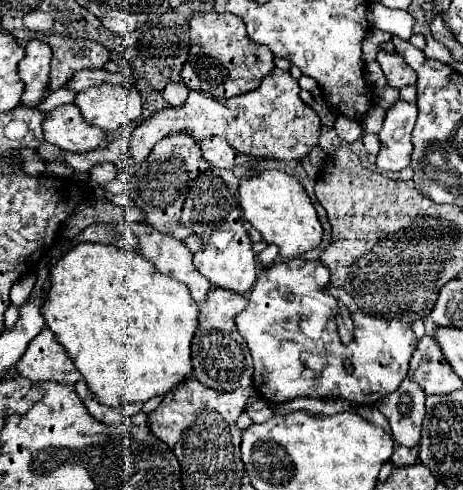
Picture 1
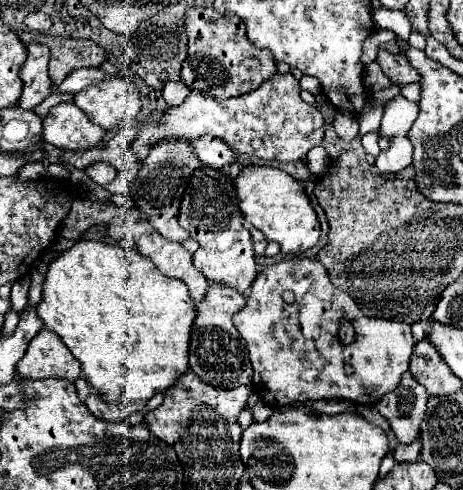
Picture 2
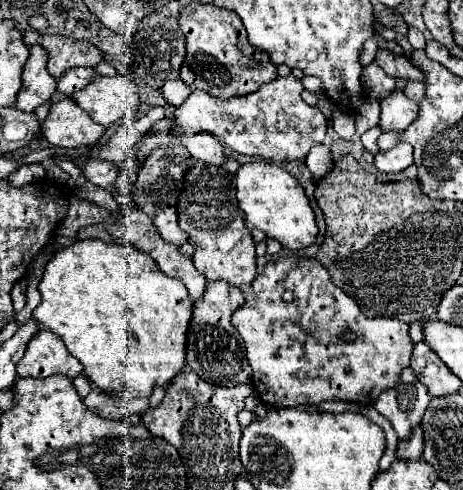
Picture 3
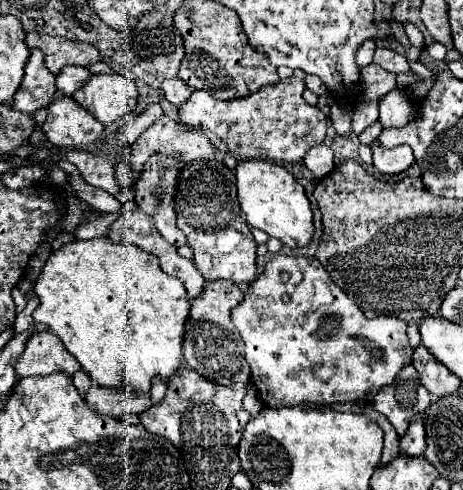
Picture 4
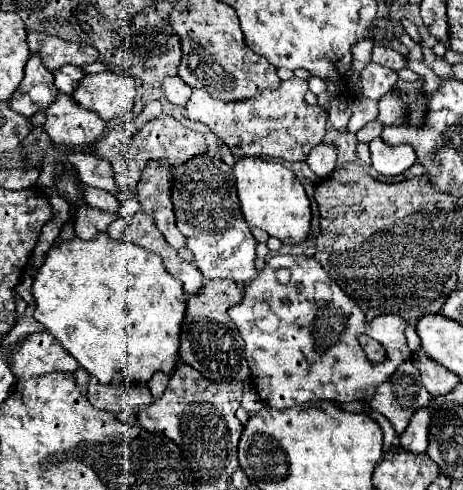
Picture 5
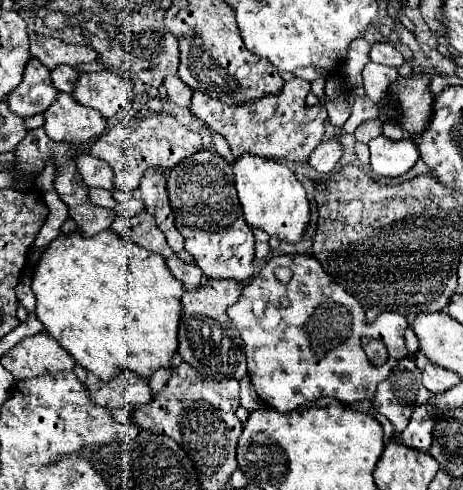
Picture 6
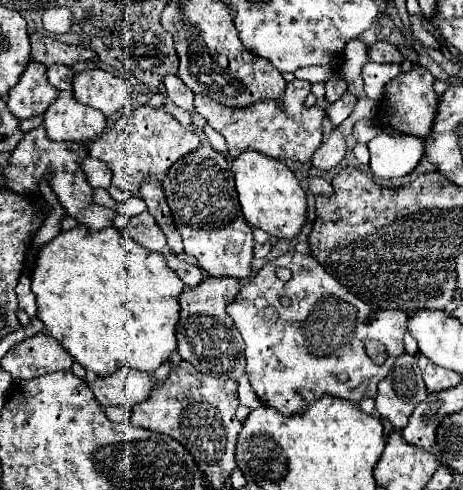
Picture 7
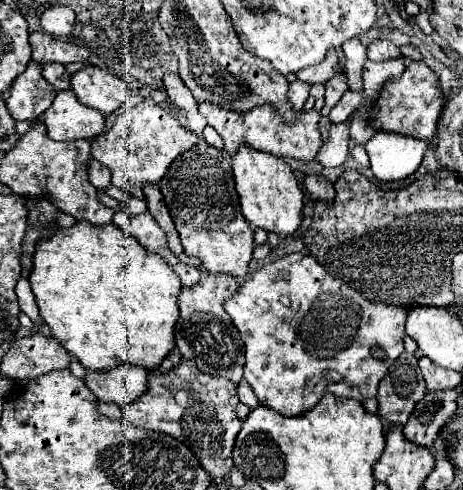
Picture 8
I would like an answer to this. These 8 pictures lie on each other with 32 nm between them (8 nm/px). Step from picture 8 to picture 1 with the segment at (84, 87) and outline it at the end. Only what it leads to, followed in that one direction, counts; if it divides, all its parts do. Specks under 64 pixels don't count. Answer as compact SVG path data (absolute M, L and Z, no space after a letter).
M102 84L78 92L74 104L80 108L84 120L104 132L116 132L128 122L142 116L142 100L136 88Z

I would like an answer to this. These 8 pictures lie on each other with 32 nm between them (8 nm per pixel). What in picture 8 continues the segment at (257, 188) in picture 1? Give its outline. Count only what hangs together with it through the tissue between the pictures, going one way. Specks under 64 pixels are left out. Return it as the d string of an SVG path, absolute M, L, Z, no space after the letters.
M240 148L238 154L232 158L232 172L236 192L240 196L242 214L254 228L274 232L280 238L292 236L298 230L298 226L302 224L304 192L284 160L266 156L266 152L256 152L254 148Z

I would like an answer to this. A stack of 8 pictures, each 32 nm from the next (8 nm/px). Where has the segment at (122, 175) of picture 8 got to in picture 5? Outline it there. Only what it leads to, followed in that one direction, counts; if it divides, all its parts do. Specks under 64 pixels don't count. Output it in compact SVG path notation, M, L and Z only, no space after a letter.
M162 114L160 118L142 126L142 130L132 140L126 140L122 128L110 130L108 136L104 136L96 144L94 152L112 162L114 172L116 172L116 182L118 182L120 190L134 190L138 180L140 180L140 174L142 174L144 166L148 164L148 160L160 160L160 162L168 162L168 164L174 164L174 166L184 164L190 158L208 154L208 144L206 144L206 140L200 132L194 132L194 130L186 128L184 124L180 124L178 120L174 120L172 116Z

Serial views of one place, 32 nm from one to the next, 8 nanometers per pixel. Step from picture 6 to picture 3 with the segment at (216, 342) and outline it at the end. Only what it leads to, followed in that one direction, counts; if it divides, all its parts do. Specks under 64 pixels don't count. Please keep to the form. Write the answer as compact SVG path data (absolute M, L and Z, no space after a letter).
M218 280L216 284L208 282L204 296L194 304L194 318L188 328L186 360L188 366L206 382L232 388L238 384L250 384L252 380L252 368L246 360L244 340L230 322L234 310L238 310L242 304L244 294L238 288L224 284L222 280Z

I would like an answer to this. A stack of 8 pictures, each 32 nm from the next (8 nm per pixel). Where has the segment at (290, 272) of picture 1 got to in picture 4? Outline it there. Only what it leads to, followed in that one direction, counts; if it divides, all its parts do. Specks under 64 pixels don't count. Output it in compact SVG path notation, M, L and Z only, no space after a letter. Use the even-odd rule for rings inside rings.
M276 254L264 268L264 272L250 284L250 292L244 294L244 304L232 310L232 322L238 328L246 344L246 360L252 370L252 384L264 402L270 408L286 408L298 404L326 404L326 402L372 402L380 388L394 382L400 368L410 364L412 346L406 336L406 320L398 316L374 316L368 320L360 306L342 292L324 270L316 258L304 256L284 256ZM282 274L288 274L288 282L282 282ZM318 292L332 294L330 300L312 310L312 302ZM286 298L286 300L284 300ZM292 298L306 298L304 302ZM312 310L312 312L310 312ZM310 312L310 316L306 316ZM328 334L328 336L326 336ZM358 338L366 338L374 348L362 344Z

